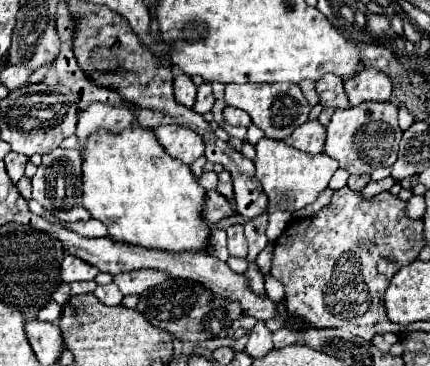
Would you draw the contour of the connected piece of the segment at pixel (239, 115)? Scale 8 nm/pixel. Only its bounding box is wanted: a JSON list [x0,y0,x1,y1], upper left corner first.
[223,107,251,127]

